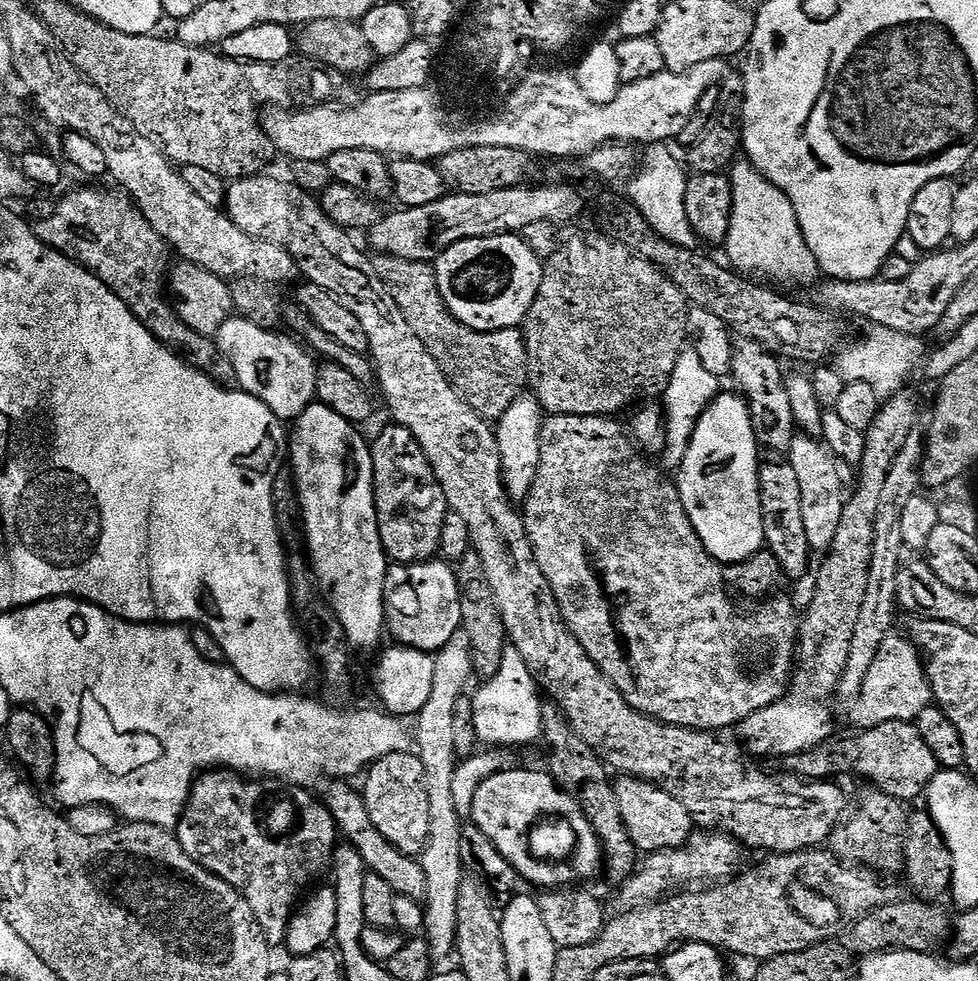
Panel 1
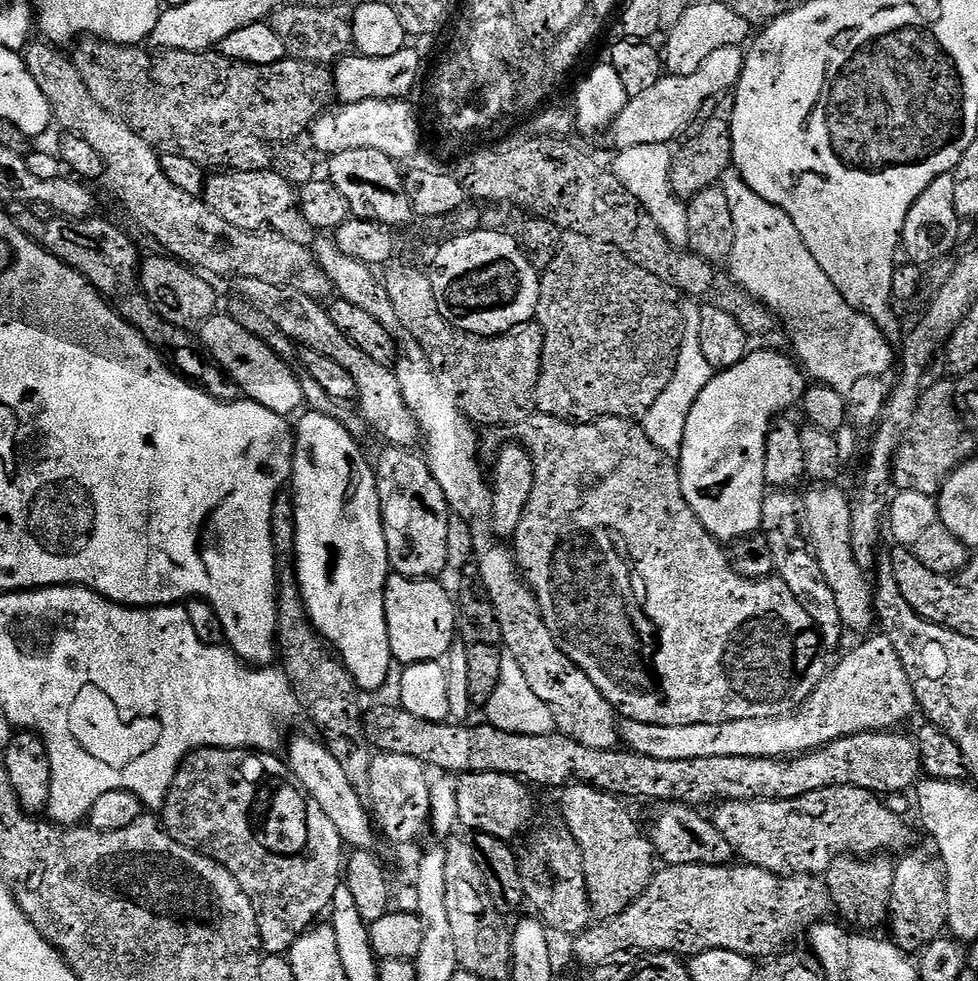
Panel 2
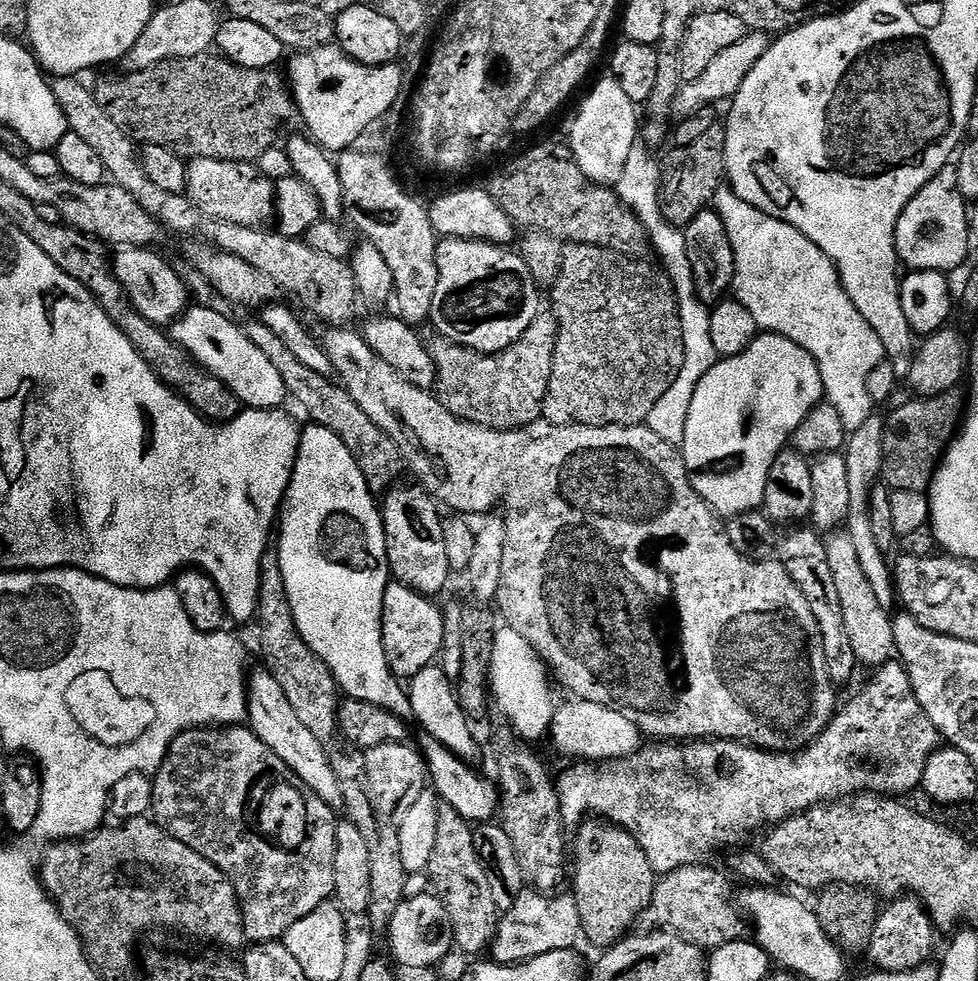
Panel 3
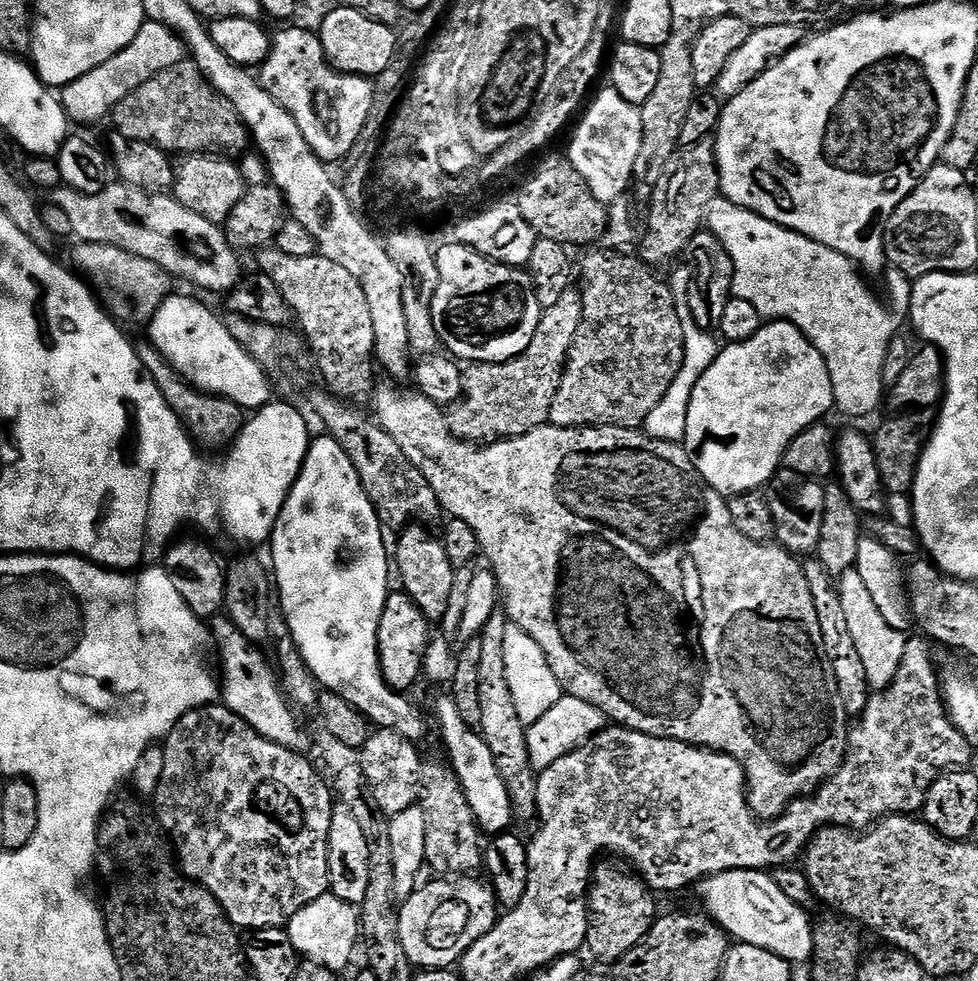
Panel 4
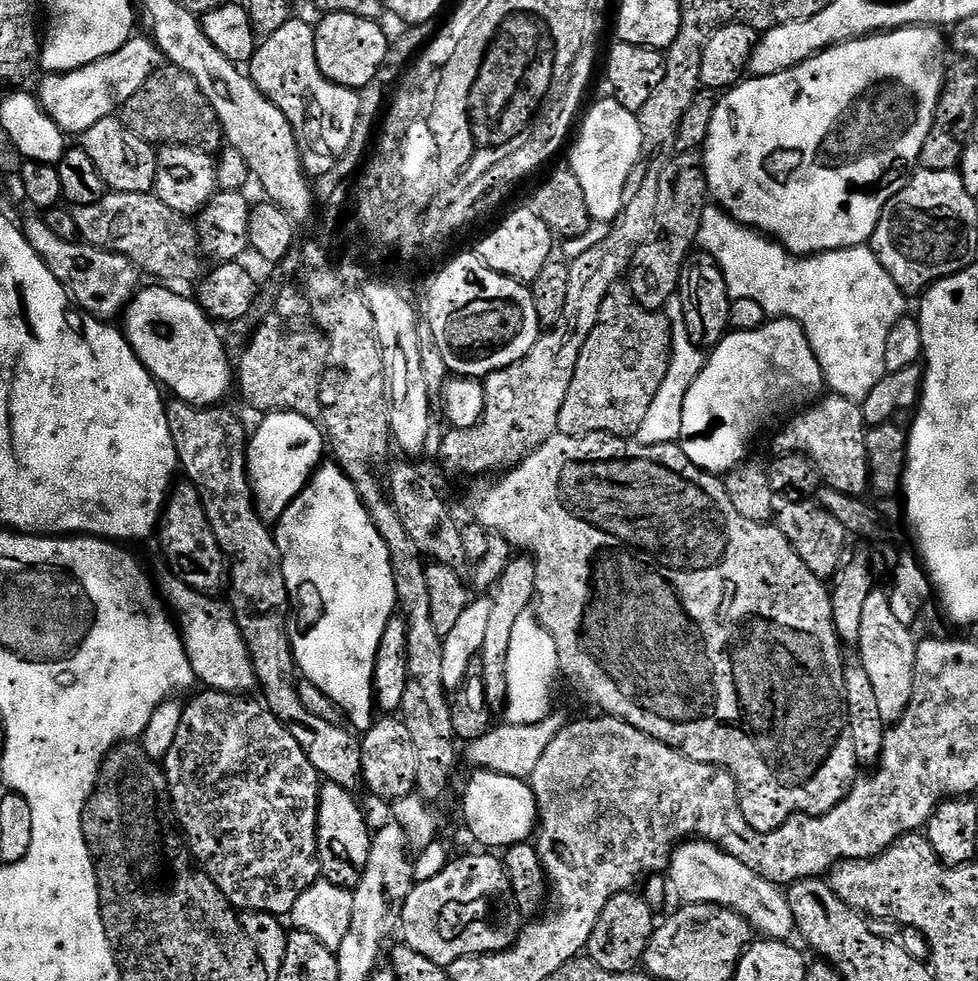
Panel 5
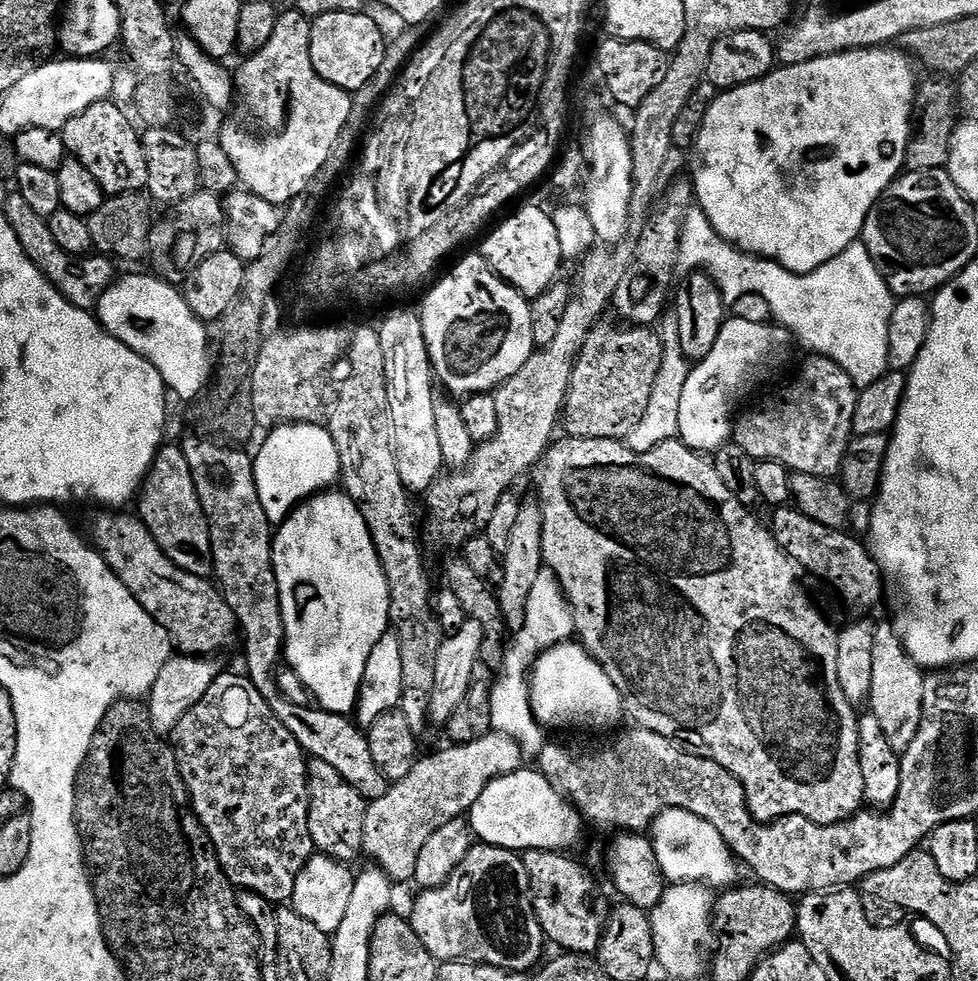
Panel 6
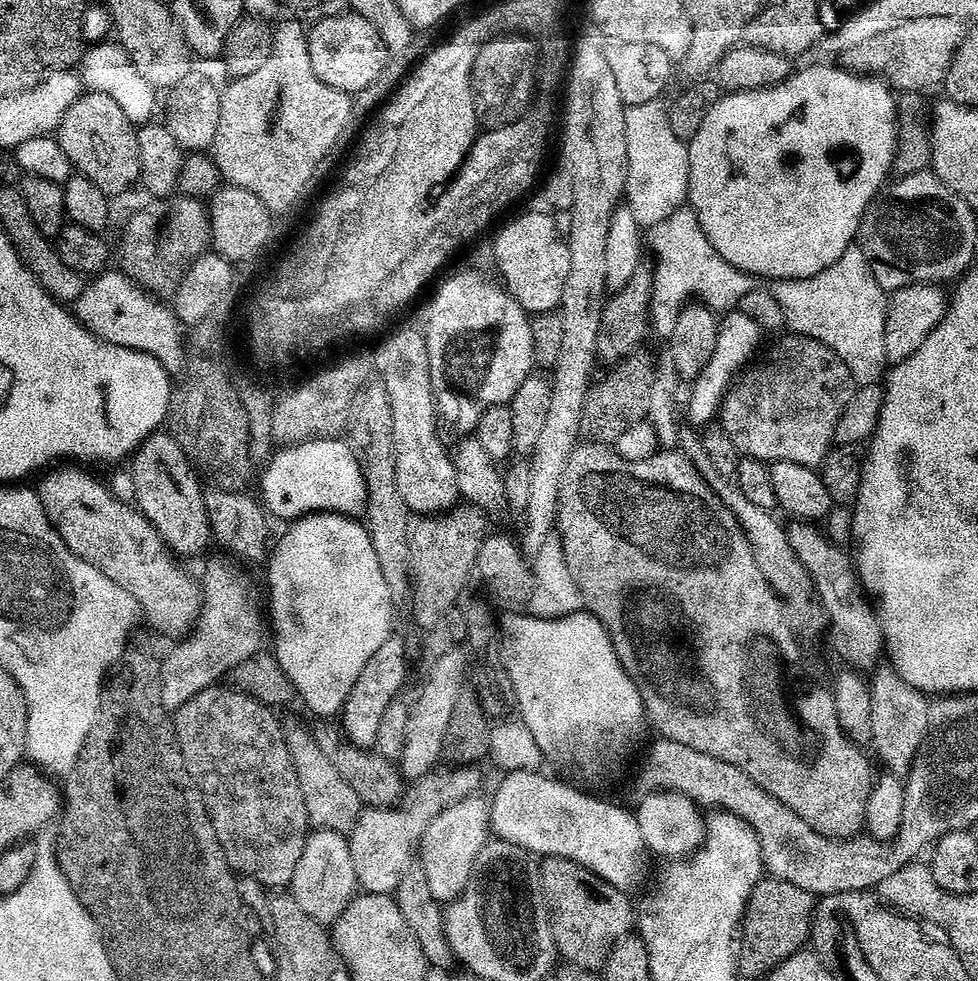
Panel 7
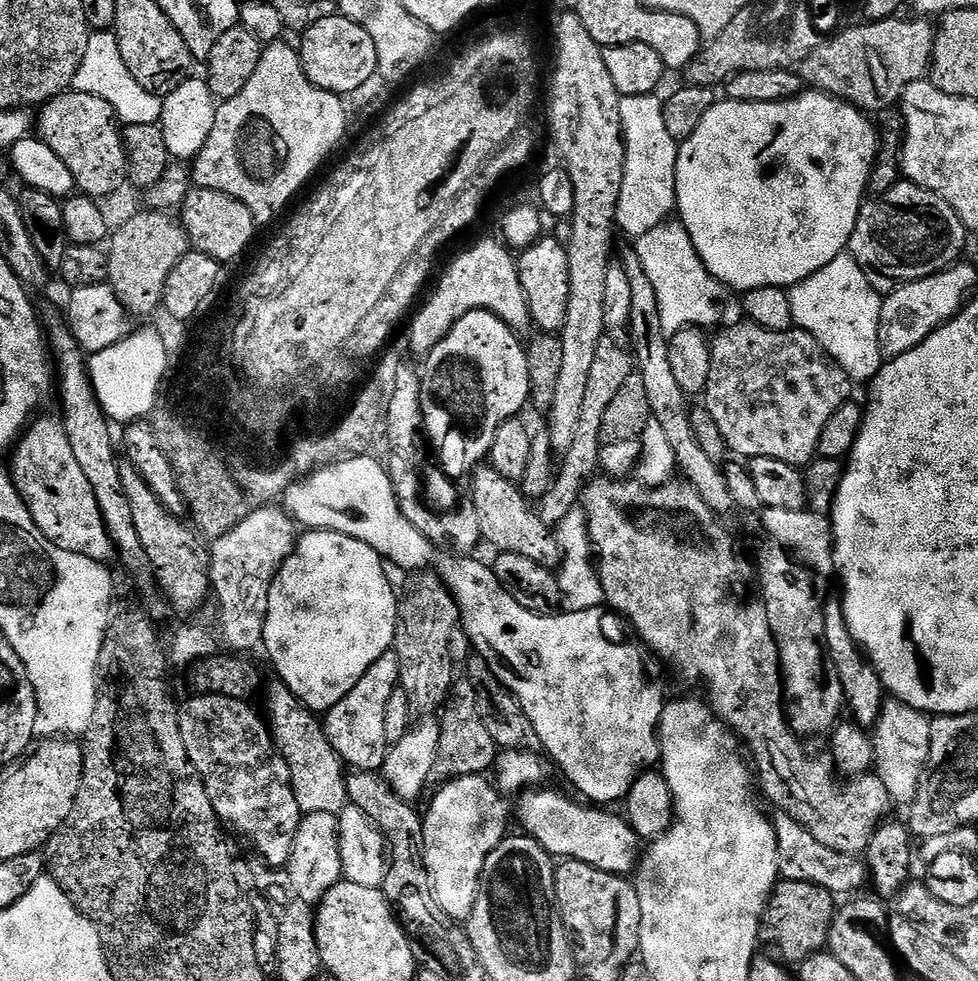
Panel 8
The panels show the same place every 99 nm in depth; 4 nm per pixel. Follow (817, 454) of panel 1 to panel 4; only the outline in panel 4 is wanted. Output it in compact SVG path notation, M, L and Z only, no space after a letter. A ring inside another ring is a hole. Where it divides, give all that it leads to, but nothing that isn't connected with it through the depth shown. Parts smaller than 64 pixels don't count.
M854 566L847 568L838 577L838 589L843 613L846 614L847 629L850 630L850 635L854 638L855 649L862 658L870 689L888 688L894 674L898 672L898 666L902 664L902 654L906 654L906 642L909 637L903 632L894 630L893 626L882 618L877 607L874 606L873 599L870 598L869 591L866 590L865 583L862 582L861 575Z

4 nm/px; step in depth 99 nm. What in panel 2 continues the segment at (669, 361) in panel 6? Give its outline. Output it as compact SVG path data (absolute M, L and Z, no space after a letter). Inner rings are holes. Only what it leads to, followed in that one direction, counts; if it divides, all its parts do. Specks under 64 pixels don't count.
M650 144L648 146L630 146L619 149L615 153L616 161L610 164L611 172L616 175L618 182L642 202L646 214L654 218L658 230L666 234L666 238L674 247L684 250L688 246L688 206L685 201L674 194L670 186L670 166L672 165L673 149L666 144ZM688 298L682 304L682 335L680 337L680 353L676 359L676 373L670 378L670 386L662 390L658 402L646 410L642 417L642 427L646 438L654 442L667 456L679 457L682 450L682 442L686 438L686 418L690 418L690 409L694 402L698 402L698 394L706 390L706 386L712 381L714 369L710 362L706 362L706 354L702 354L702 342L698 338L698 326L700 325L701 305L695 299Z

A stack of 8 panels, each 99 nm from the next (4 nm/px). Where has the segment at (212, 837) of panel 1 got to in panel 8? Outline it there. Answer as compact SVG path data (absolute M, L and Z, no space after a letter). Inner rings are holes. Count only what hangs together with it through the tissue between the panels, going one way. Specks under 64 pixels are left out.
M197 695L188 699L192 700L179 705L182 742L186 742L186 754L206 786L206 794L221 825L241 832L256 847L257 854L264 859L262 861L267 867L283 869L294 850L294 838L298 834L302 813L298 798L294 798L292 775L282 754L276 749L265 717L259 711L256 713L247 700Z

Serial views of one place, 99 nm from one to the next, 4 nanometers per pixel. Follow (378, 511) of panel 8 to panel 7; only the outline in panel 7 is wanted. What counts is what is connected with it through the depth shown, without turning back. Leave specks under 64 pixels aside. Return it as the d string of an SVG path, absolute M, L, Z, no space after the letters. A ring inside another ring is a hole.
M340 438L308 441L280 450L269 460L262 475L263 503L267 511L280 520L295 522L301 516L318 512L335 512L337 516L360 518L368 507L368 487L360 464L351 446Z

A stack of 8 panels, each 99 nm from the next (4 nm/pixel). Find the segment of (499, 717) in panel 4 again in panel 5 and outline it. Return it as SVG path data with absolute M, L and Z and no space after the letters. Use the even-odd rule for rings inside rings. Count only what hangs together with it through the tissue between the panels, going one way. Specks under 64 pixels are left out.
M517 555L510 560L501 580L498 581L491 593L492 605L490 606L486 638L482 638L482 650L478 657L478 662L482 666L482 684L486 686L486 702L493 713L503 713L504 705L508 703L506 658L510 658L510 633L514 630L514 622L518 622L518 618L522 618L533 607L535 594L535 563L527 555Z

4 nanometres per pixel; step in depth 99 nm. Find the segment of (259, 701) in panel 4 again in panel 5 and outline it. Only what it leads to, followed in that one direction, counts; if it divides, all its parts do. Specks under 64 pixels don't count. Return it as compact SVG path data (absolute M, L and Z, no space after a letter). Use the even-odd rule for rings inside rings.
M174 575L165 577L162 596L178 621L178 631L197 681L213 692L251 693L251 688L253 691L257 687L254 666L231 607L223 599L215 600L215 595L192 589Z

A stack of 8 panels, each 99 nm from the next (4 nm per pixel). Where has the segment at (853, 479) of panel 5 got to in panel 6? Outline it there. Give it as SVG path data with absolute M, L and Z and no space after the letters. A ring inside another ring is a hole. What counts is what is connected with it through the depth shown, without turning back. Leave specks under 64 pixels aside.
M815 354L807 358L809 360L797 370L796 377L785 388L778 389L761 404L746 409L744 413L741 411L735 417L734 443L755 462L769 460L786 466L789 473L801 472L832 478L839 473L848 450L848 441L853 437L854 406L858 406L860 394L850 374L846 374L846 370L842 370L836 362Z

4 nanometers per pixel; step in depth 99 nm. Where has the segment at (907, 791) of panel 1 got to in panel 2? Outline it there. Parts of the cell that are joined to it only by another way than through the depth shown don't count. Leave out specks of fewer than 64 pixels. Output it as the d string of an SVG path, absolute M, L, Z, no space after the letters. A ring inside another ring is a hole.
M399 703L376 704L363 713L365 733L379 751L390 754L406 754L406 758L418 758L433 769L444 774L463 774L465 772L497 772L503 776L515 776L516 779L538 784L542 788L560 790L573 782L591 784L602 791L619 798L626 796L645 796L655 802L675 802L689 806L704 806L707 800L723 802L725 800L793 800L802 794L810 794L823 788L854 786L867 792L904 792L921 779L920 748L911 735L903 736L900 730L882 732L859 732L853 736L843 736L823 748L813 748L791 758L767 756L766 758L690 758L689 760L663 760L650 758L631 750L594 750L574 742L568 736L531 736L507 732L495 728L493 724L481 722L453 723L427 720L410 714Z

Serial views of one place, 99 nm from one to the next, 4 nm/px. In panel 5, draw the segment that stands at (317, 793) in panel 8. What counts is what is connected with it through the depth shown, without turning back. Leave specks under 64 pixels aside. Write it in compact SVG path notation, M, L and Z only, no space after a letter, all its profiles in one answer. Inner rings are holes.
M325 783L320 789L320 805L318 806L318 854L323 879L334 886L342 886L355 890L362 882L362 874L366 870L366 862L370 862L370 846L373 833L368 832L368 820L355 800L353 793L337 784Z

